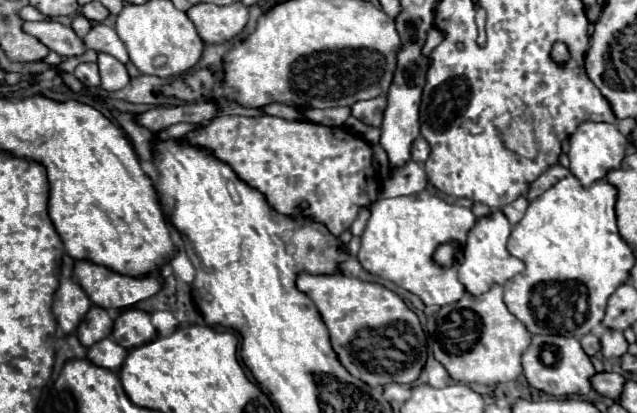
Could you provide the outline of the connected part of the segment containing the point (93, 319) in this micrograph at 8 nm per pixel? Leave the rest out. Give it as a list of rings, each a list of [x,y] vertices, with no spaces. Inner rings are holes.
[[[98,305],[90,307],[90,311],[86,313],[86,317],[80,321],[76,329],[76,335],[84,347],[94,345],[98,339],[104,339],[110,333],[112,333],[112,319],[106,313],[106,309]]]

